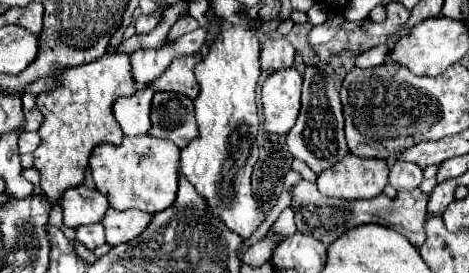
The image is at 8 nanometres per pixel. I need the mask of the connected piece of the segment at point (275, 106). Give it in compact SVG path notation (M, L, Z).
M289 67L271 73L261 91L263 101L263 127L275 135L287 135L295 125L301 107L301 75Z

